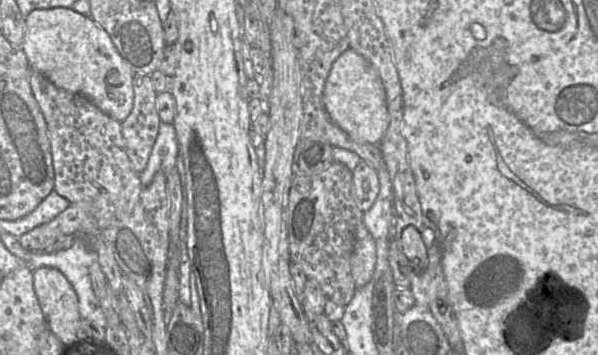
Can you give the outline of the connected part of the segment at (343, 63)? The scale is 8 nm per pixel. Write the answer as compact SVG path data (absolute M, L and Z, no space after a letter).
M354 49L345 50L332 64L325 82L323 104L331 120L357 143L379 144L389 125L386 92L377 72Z

